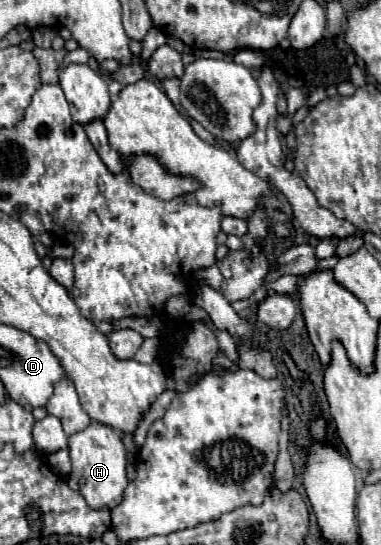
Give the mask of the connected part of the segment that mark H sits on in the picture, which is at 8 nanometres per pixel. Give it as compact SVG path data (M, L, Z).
M93 422L89 428L69 438L69 456L73 462L71 476L79 480L79 492L87 506L93 510L113 510L113 506L121 502L123 490L129 484L125 474L125 446L121 442L121 432Z

